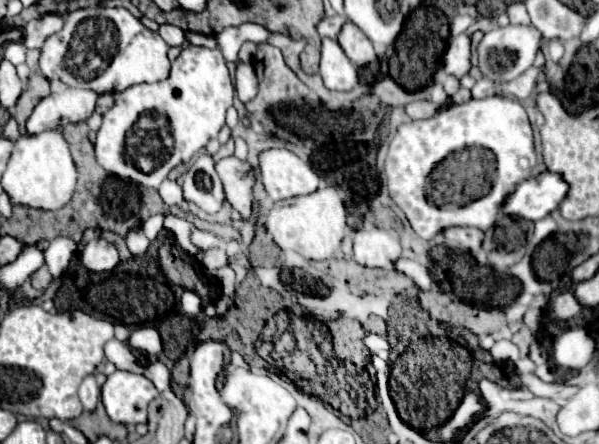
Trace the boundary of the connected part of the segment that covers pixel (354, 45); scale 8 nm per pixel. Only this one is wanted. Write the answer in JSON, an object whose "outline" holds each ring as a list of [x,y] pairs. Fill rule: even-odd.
{"outline":[[[353,22],[343,24],[337,40],[339,40],[343,52],[347,54],[347,58],[355,66],[365,66],[365,64],[369,64],[369,62],[373,62],[377,58],[371,40]]]}

